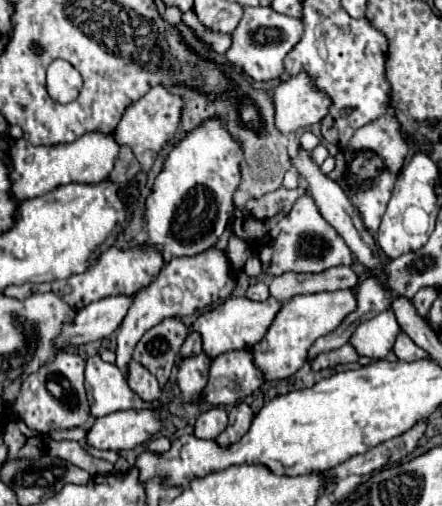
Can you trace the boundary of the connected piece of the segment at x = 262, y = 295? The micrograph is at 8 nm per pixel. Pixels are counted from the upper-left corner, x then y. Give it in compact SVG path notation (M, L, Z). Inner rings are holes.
M258 281L258 283L252 283L248 289L246 289L246 297L252 299L252 301L266 301L270 297L268 293L268 285L264 281Z

